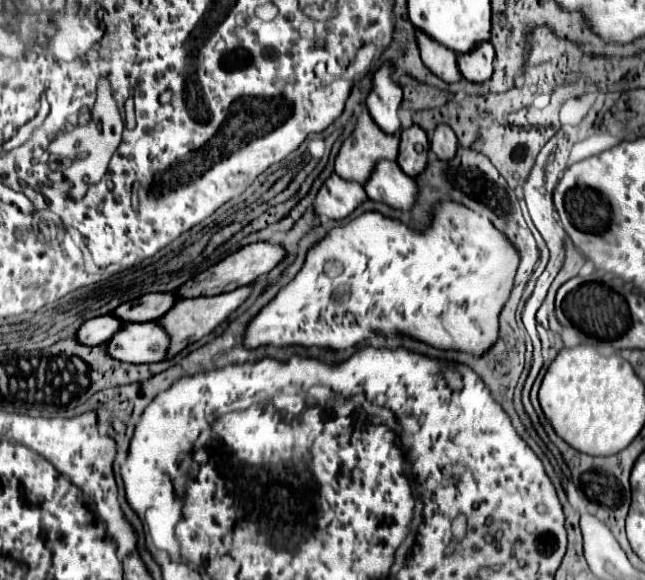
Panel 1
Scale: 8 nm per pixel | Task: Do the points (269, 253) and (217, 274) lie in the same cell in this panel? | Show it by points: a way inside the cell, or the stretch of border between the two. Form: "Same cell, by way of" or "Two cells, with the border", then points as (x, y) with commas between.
Same cell, by way of (243, 263)

